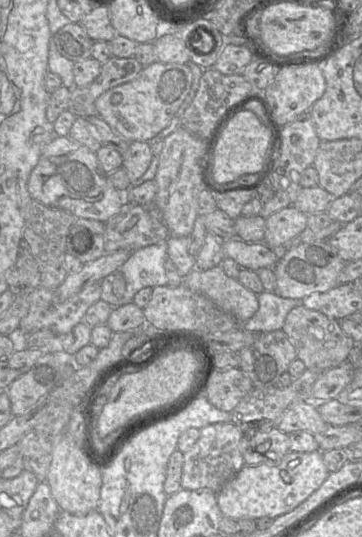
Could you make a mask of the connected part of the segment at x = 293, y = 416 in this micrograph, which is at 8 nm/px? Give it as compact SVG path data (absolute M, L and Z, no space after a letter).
M295 402L281 416L277 428L286 433L308 431L317 434L325 431L329 425L324 421L317 409L317 403Z

